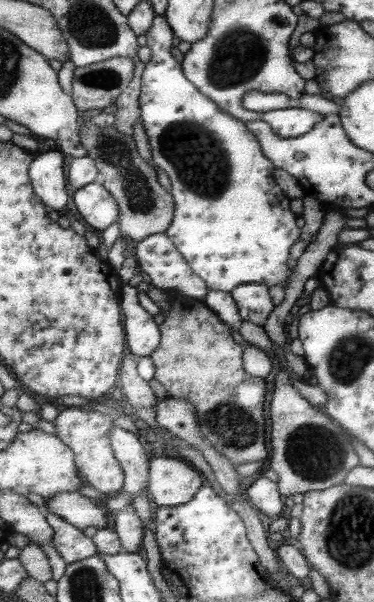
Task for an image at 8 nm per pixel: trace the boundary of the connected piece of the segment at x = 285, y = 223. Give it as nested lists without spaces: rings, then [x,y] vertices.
[[[157,16],[153,28],[147,36],[147,48],[151,50],[151,60],[147,62],[147,70],[145,70],[145,76],[141,76],[141,96],[139,96],[139,108],[141,108],[141,120],[147,128],[147,136],[149,136],[149,144],[151,144],[151,158],[153,158],[153,164],[155,168],[161,168],[173,182],[173,200],[175,200],[175,218],[173,218],[173,226],[169,228],[169,238],[173,238],[173,242],[179,246],[181,254],[189,260],[189,264],[193,266],[193,272],[205,280],[205,284],[209,286],[211,292],[235,292],[239,286],[249,286],[249,284],[259,284],[259,286],[265,286],[265,288],[271,288],[271,286],[287,286],[293,270],[287,268],[287,262],[289,262],[289,254],[291,254],[291,248],[295,246],[295,242],[301,238],[301,232],[299,226],[297,226],[297,220],[299,216],[291,210],[291,198],[285,194],[285,190],[281,190],[281,186],[277,184],[275,180],[275,166],[273,162],[269,160],[269,156],[265,156],[263,152],[263,146],[261,146],[261,140],[257,140],[257,136],[249,130],[249,126],[235,118],[233,114],[225,112],[213,98],[209,98],[207,94],[203,94],[185,74],[185,66],[183,62],[175,60],[173,58],[173,48],[177,46],[177,34],[167,18],[165,16]]]

